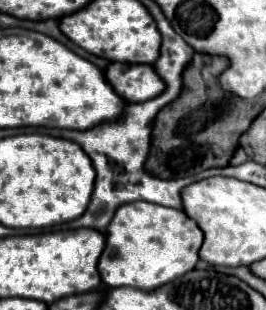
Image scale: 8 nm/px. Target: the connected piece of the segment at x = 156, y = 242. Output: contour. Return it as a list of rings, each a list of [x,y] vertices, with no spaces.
[[[147,201],[125,203],[115,211],[105,231],[105,249],[99,259],[99,273],[103,283],[109,287],[127,285],[147,291],[157,289],[195,267],[201,243],[201,229],[183,211]]]

